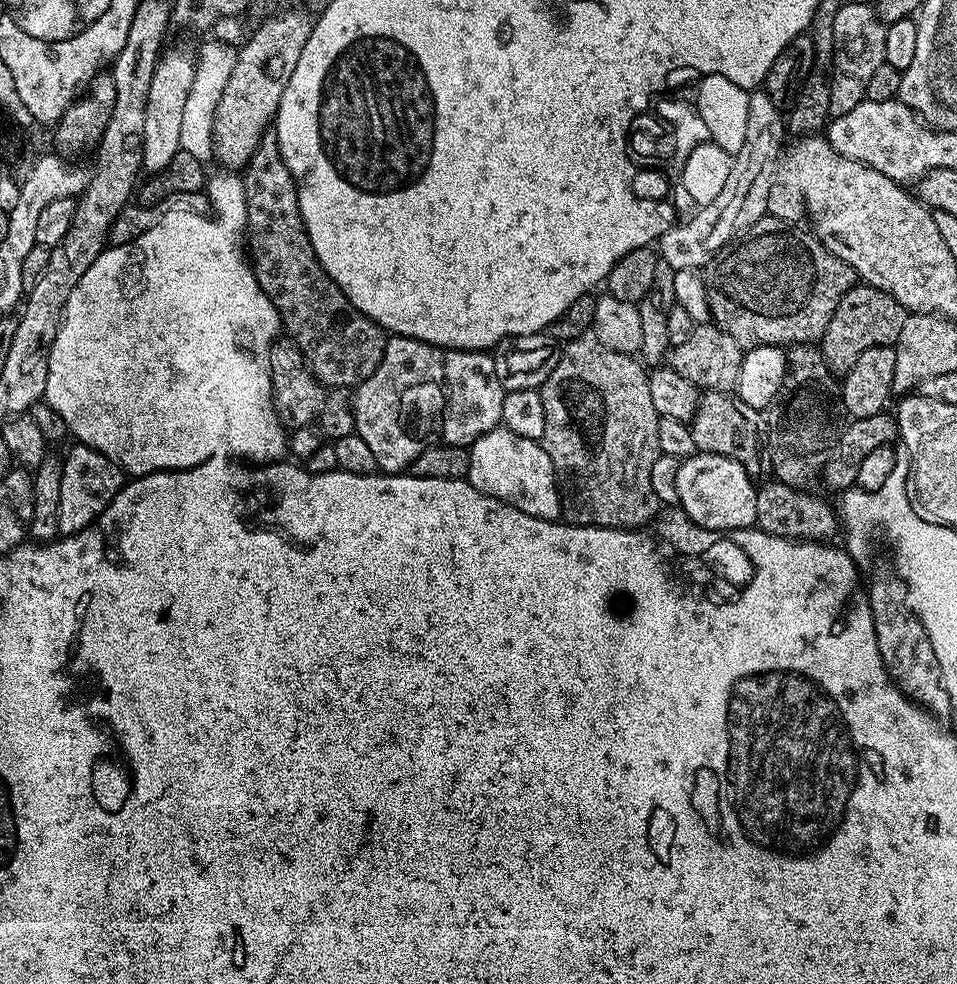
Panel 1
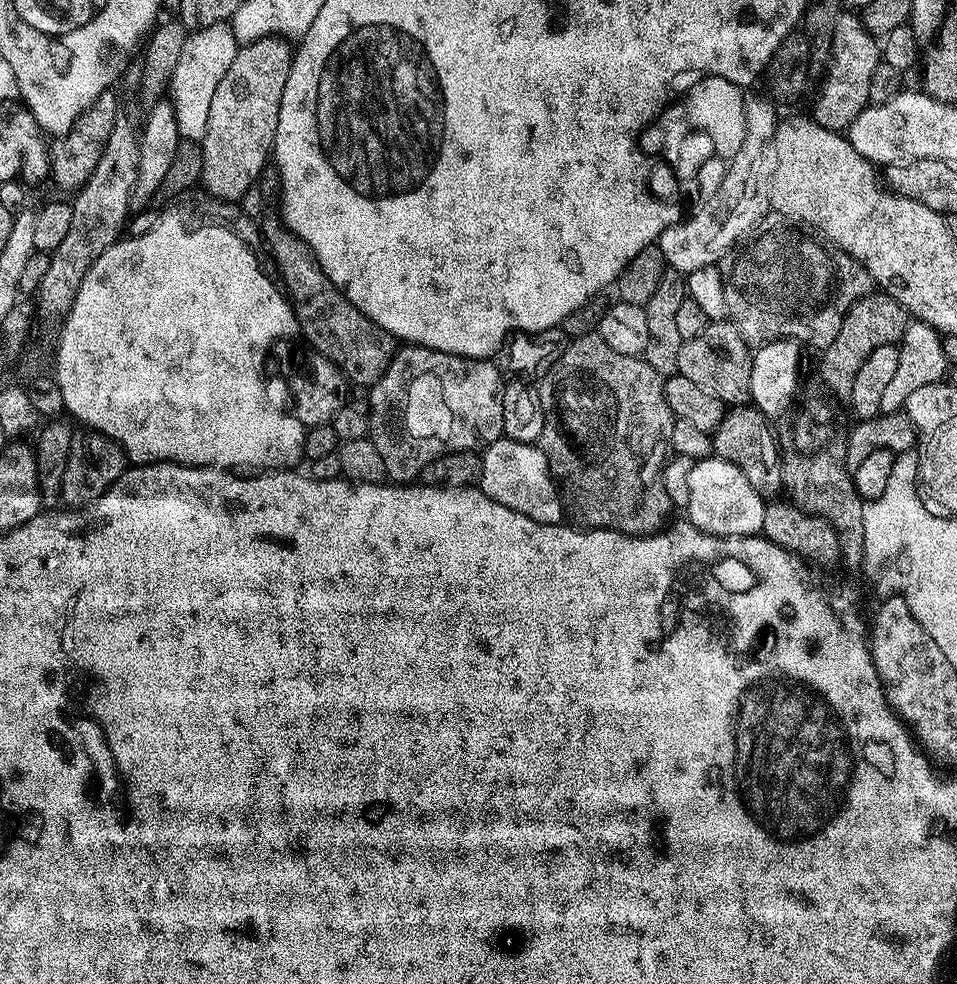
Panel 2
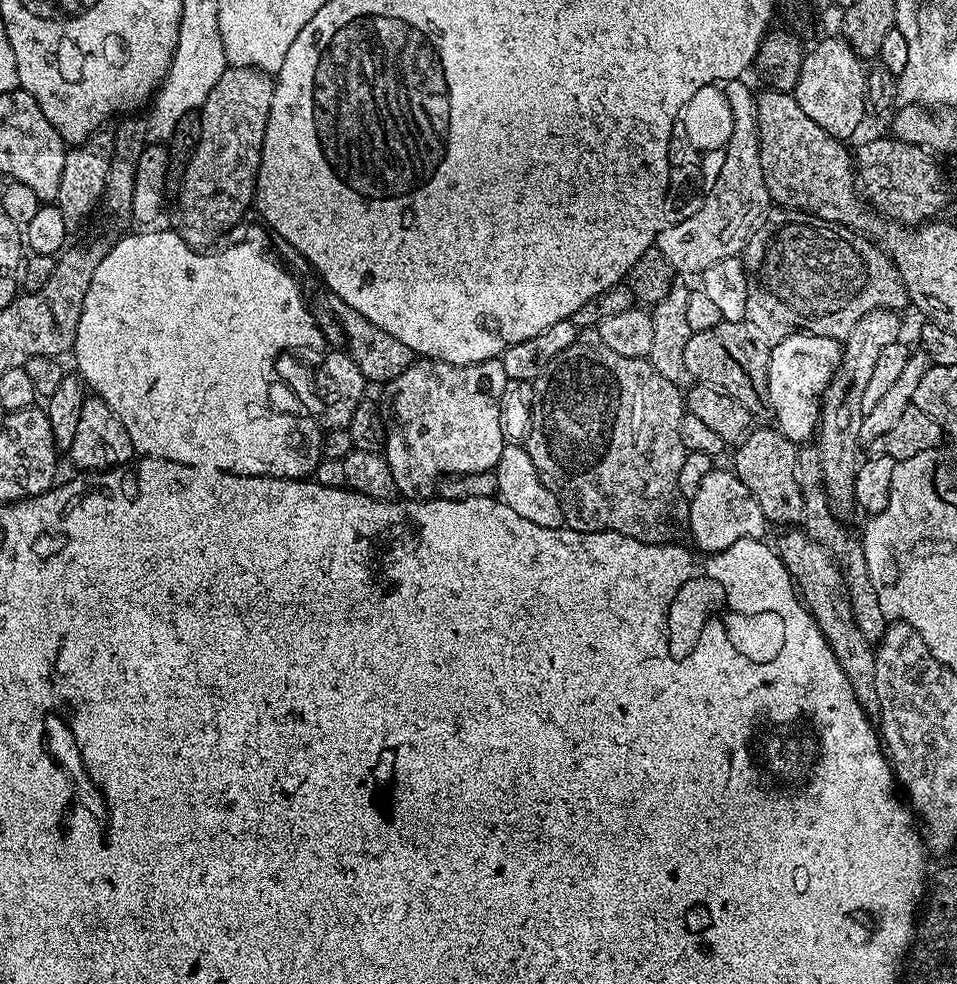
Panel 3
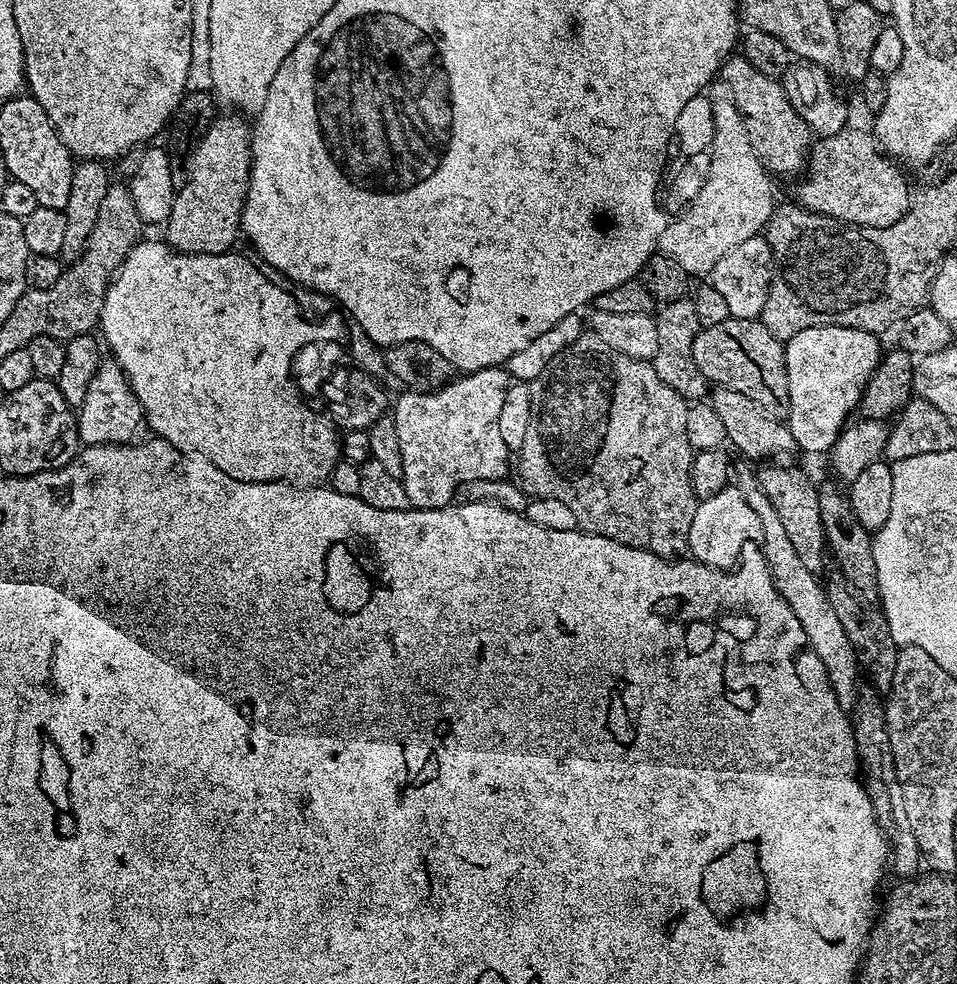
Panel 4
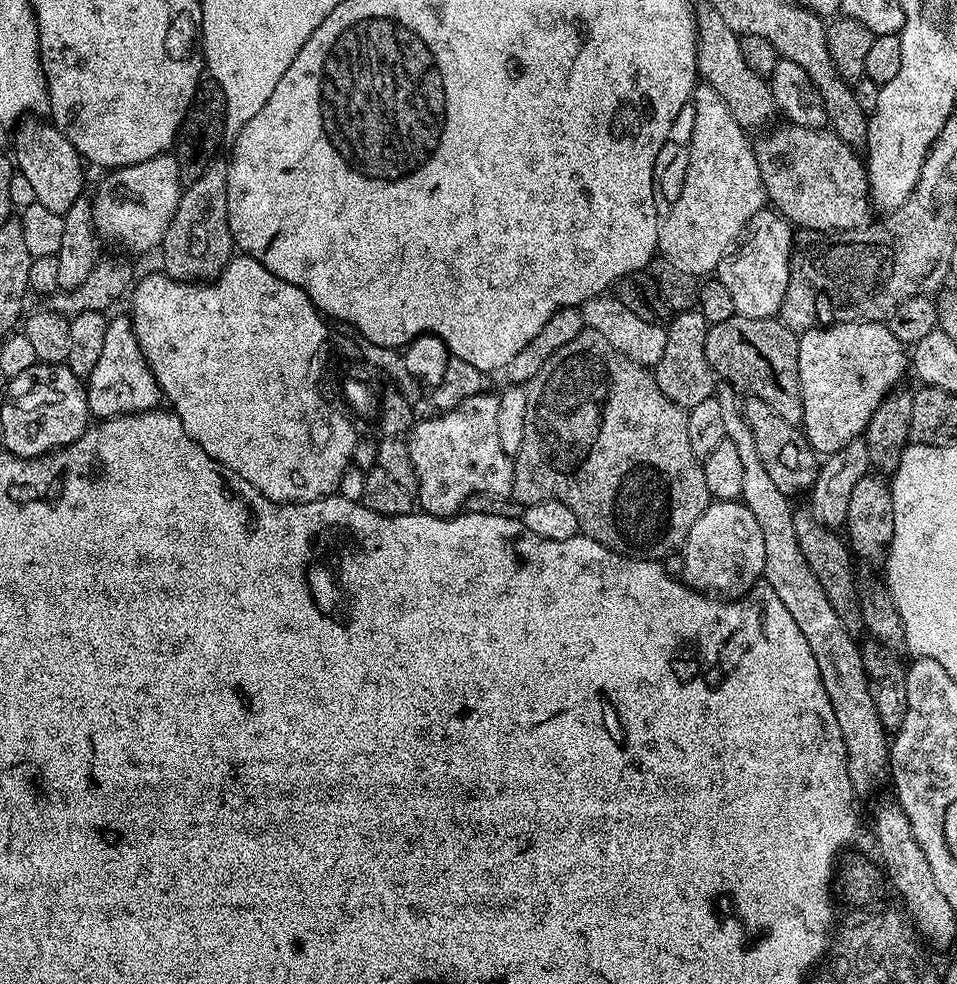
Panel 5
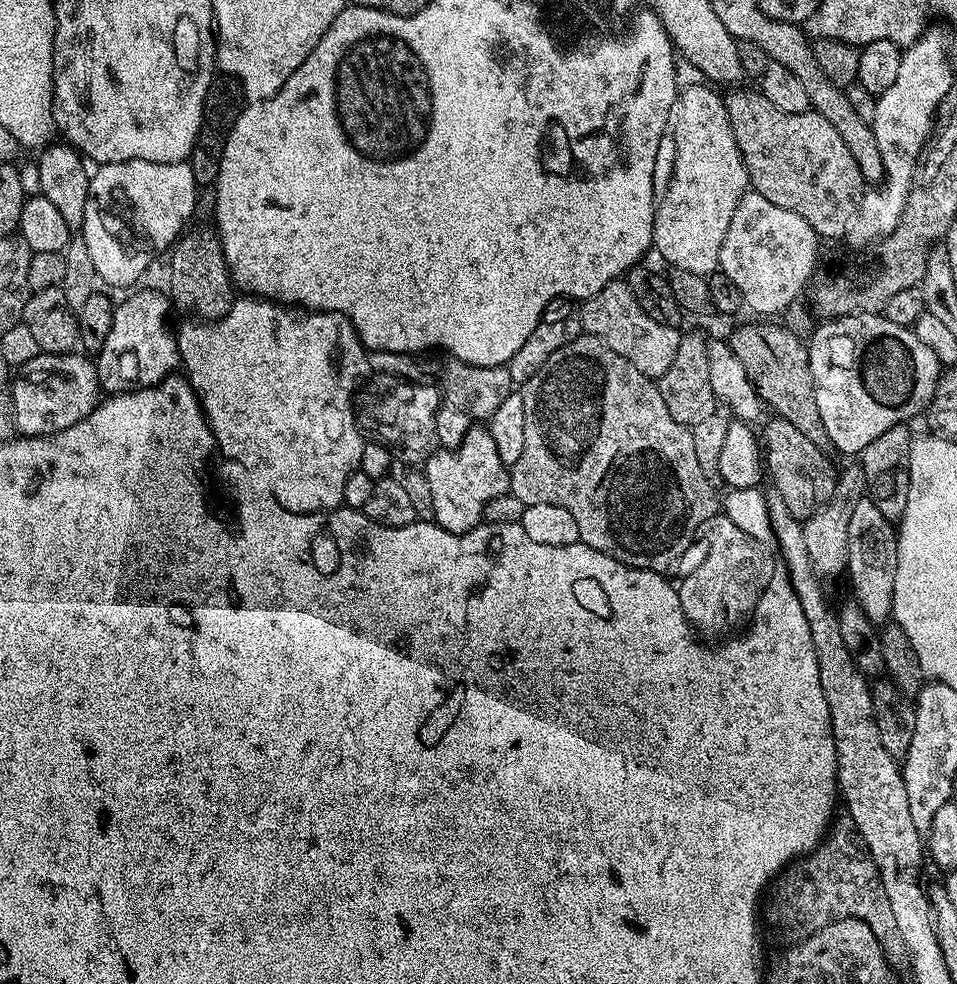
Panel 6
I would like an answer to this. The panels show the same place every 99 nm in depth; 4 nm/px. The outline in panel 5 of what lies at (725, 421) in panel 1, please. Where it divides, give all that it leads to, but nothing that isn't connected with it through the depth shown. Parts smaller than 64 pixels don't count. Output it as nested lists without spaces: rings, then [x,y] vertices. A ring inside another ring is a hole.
[[[797,507],[792,513],[794,518],[794,534],[798,534],[798,546],[802,546],[802,555],[806,557],[806,566],[818,578],[818,583],[822,585],[822,590],[826,590],[826,598],[830,598],[830,606],[834,606],[834,614],[842,622],[842,626],[847,632],[860,634],[864,632],[864,619],[862,610],[858,602],[856,593],[857,575],[852,574],[852,564],[854,556],[849,545],[843,539],[840,540],[835,531],[826,527],[818,518],[812,515],[807,507]]]

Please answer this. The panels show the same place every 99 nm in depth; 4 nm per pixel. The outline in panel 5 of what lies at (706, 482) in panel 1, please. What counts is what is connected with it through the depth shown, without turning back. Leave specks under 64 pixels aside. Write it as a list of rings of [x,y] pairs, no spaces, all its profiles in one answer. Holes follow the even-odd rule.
[[[739,499],[718,500],[709,503],[707,510],[690,526],[690,534],[682,549],[684,573],[682,579],[690,588],[705,594],[727,594],[739,598],[748,592],[763,577],[766,566],[766,542],[762,542],[762,530],[754,514]]]

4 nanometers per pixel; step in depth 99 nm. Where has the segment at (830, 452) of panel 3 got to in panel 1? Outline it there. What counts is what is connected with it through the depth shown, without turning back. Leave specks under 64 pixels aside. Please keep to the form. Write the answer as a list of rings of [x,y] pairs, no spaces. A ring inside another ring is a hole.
[[[863,282],[847,292],[838,302],[834,314],[830,318],[830,326],[826,326],[822,351],[833,372],[843,374],[858,362],[858,357],[874,346],[895,345],[898,334],[902,334],[902,326],[907,322],[910,313],[888,292],[881,288],[873,288]]]

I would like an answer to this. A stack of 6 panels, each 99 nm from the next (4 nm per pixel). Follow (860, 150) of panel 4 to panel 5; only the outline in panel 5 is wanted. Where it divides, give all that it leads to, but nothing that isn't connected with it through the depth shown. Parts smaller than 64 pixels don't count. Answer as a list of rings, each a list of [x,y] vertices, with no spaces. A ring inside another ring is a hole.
[[[781,123],[781,128],[773,127],[773,132],[765,131],[760,141],[755,141],[754,151],[756,153],[756,161],[758,162],[758,174],[762,174],[762,186],[767,203],[771,205],[775,211],[779,212],[789,224],[797,229],[809,228],[810,230],[818,230],[819,232],[835,232],[837,230],[847,230],[863,225],[865,223],[864,215],[870,212],[870,193],[868,191],[868,169],[865,161],[860,160],[857,153],[846,142],[842,142],[842,138],[838,138],[836,133],[827,127],[807,128],[806,126],[798,126],[797,124]]]

